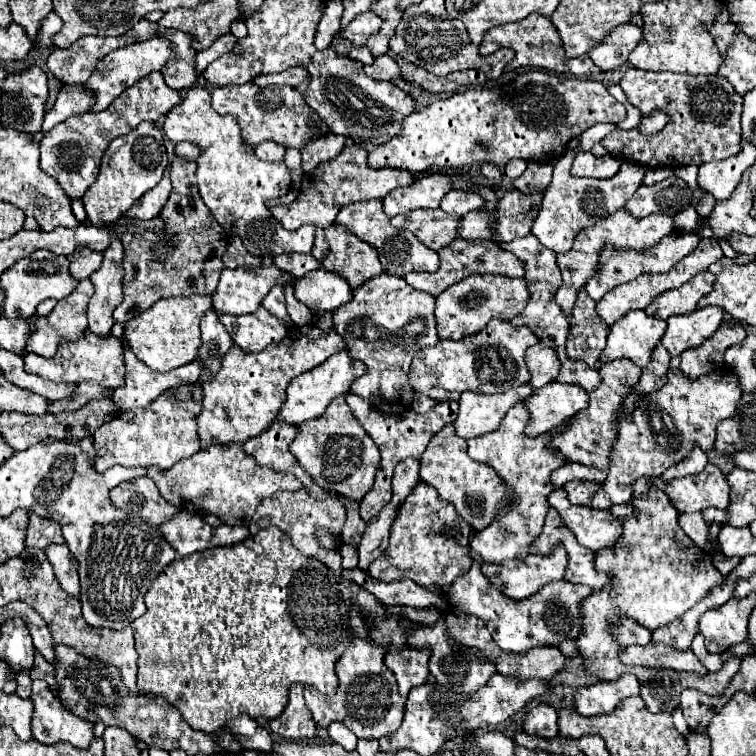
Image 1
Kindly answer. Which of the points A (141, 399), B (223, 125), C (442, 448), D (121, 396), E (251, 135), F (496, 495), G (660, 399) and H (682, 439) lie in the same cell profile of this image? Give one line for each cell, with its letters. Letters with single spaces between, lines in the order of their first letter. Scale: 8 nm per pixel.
A D
B
C F
E
G H

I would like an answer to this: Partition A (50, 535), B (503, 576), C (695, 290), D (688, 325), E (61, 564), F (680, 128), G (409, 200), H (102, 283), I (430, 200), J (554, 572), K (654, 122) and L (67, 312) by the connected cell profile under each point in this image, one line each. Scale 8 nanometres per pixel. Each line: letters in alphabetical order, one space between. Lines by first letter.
A
B J
C
D
E
F
G I
H
K
L

